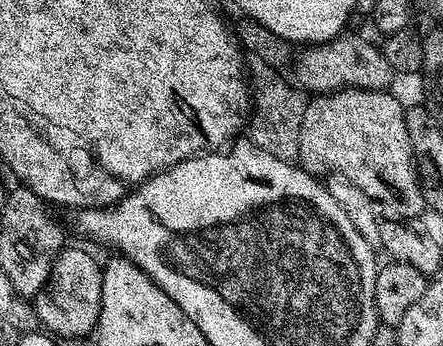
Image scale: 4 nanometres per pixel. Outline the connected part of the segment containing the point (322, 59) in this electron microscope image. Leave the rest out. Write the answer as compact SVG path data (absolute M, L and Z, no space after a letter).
M352 30L345 31L324 44L310 44L310 52L300 57L296 77L300 83L309 86L326 86L330 90L347 88L365 88L375 92L391 89L394 73L390 62L386 62L383 47L379 43L371 44L364 36L355 36Z

